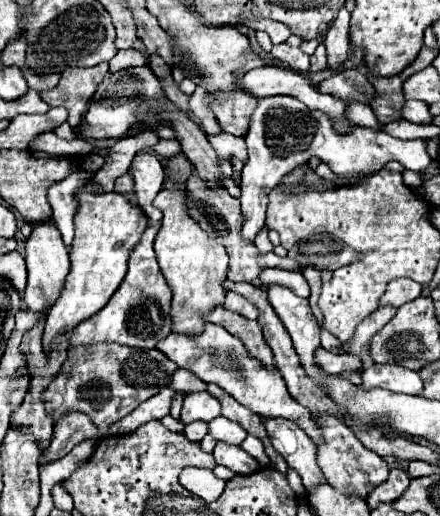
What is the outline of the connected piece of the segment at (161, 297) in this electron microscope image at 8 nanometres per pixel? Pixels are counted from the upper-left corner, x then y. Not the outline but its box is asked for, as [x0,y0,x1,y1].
[70,224,172,350]

